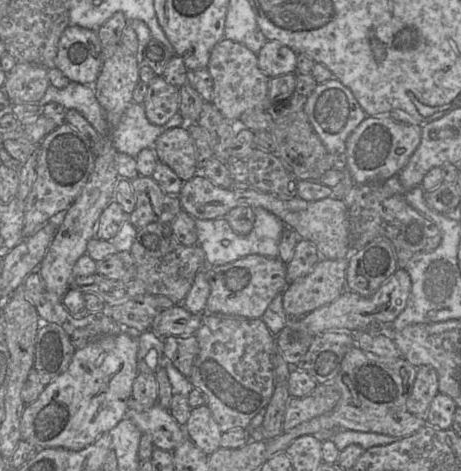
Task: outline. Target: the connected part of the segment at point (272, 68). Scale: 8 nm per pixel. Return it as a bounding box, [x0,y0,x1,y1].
[257,40,297,78]

